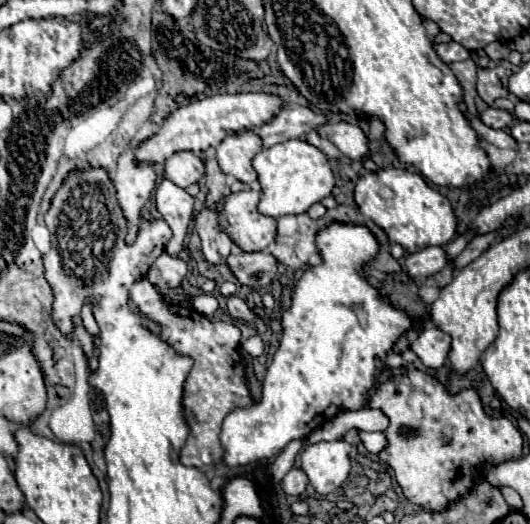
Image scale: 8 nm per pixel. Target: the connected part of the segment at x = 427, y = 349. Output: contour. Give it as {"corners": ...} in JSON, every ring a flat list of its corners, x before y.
{"corners":[[427,327,411,343,411,349,425,367,443,367,449,355,449,335,437,331,437,327]]}

